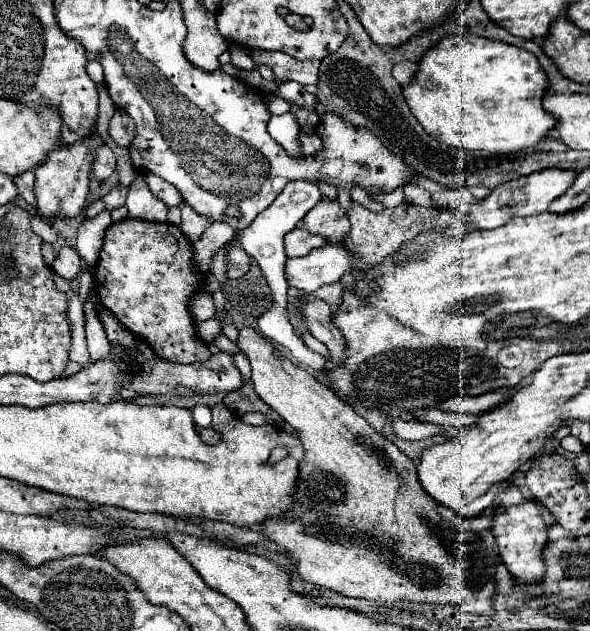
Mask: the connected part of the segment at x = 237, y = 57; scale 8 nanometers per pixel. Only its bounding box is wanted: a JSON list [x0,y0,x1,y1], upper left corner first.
[230,49,256,71]

